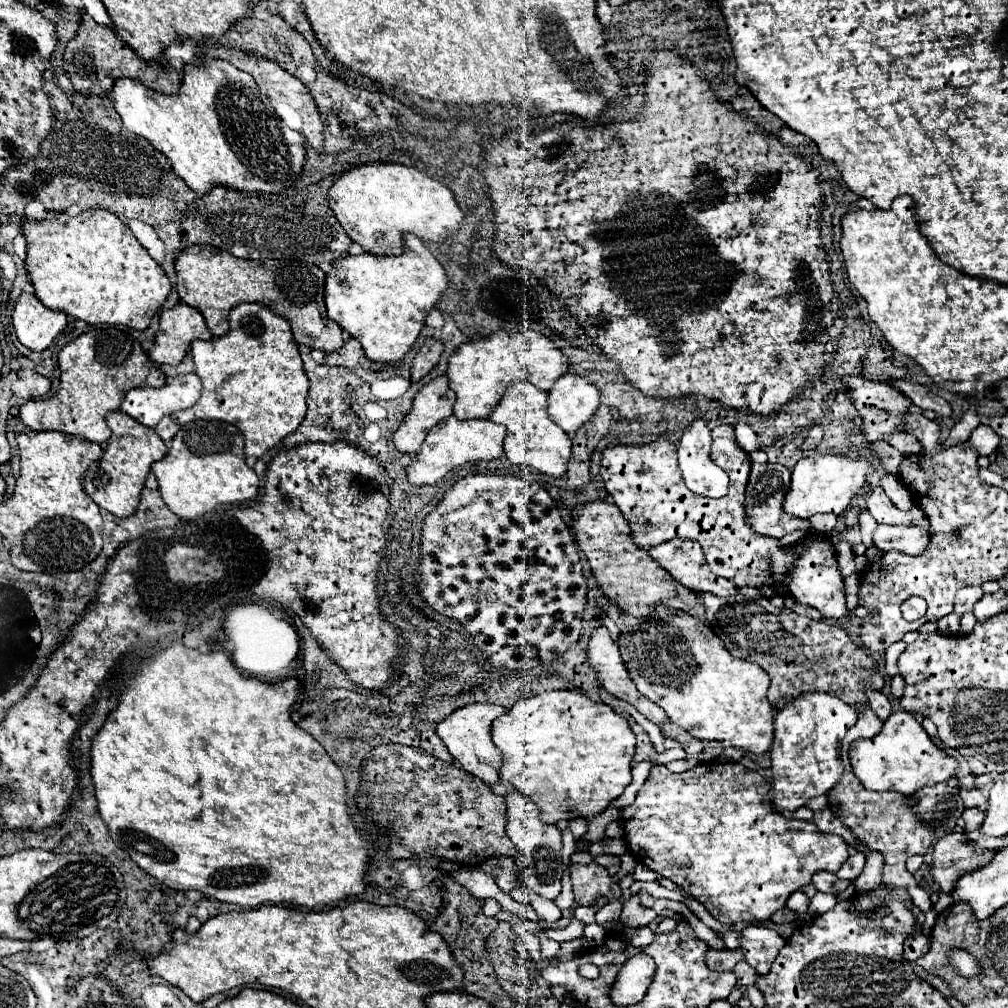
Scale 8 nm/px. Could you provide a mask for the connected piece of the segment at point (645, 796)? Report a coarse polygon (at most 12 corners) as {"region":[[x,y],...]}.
{"region":[[738,762],[654,766],[628,850],[722,924],[766,922],[848,844]]}

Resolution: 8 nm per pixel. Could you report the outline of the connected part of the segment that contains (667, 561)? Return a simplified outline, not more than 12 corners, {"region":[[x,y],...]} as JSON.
{"region":[[674,538],[648,554],[690,590],[738,594],[710,572],[698,542]]}

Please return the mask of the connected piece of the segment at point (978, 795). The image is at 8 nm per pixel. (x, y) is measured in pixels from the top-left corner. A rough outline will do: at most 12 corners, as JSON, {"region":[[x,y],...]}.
{"region":[[960,788],[966,808],[988,808],[986,796],[976,788]]}

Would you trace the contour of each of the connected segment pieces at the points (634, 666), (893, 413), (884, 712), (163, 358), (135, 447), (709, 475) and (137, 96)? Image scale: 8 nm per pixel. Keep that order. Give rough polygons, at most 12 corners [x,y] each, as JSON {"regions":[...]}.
{"regions":[[[624,614],[638,692],[702,740],[758,756],[770,678],[708,626]],[[844,376],[864,438],[906,448],[912,402],[890,384]],[[868,690],[870,708],[880,720],[886,720],[890,700],[884,692]],[[180,302],[160,312],[148,356],[180,364],[192,340],[210,340],[202,314]],[[124,414],[84,476],[92,500],[132,516],[164,440]],[[704,418],[686,426],[678,466],[686,486],[722,498],[728,474],[710,460]],[[208,56],[178,94],[110,98],[200,196],[282,194],[304,166],[254,78]]]}

